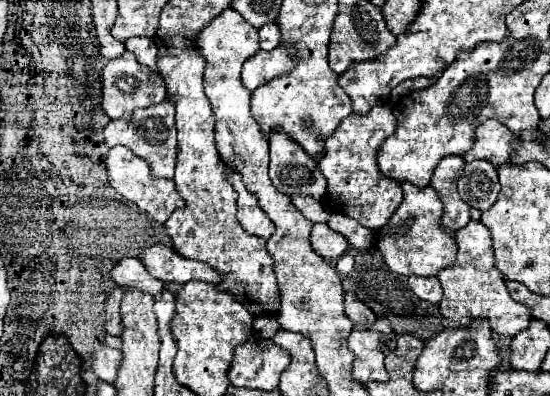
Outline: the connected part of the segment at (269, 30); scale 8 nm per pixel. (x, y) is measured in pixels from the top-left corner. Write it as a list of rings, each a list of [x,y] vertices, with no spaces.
[[[267,23],[259,29],[259,41],[261,41],[261,49],[271,51],[273,47],[277,47],[281,43],[281,29],[277,23]]]

